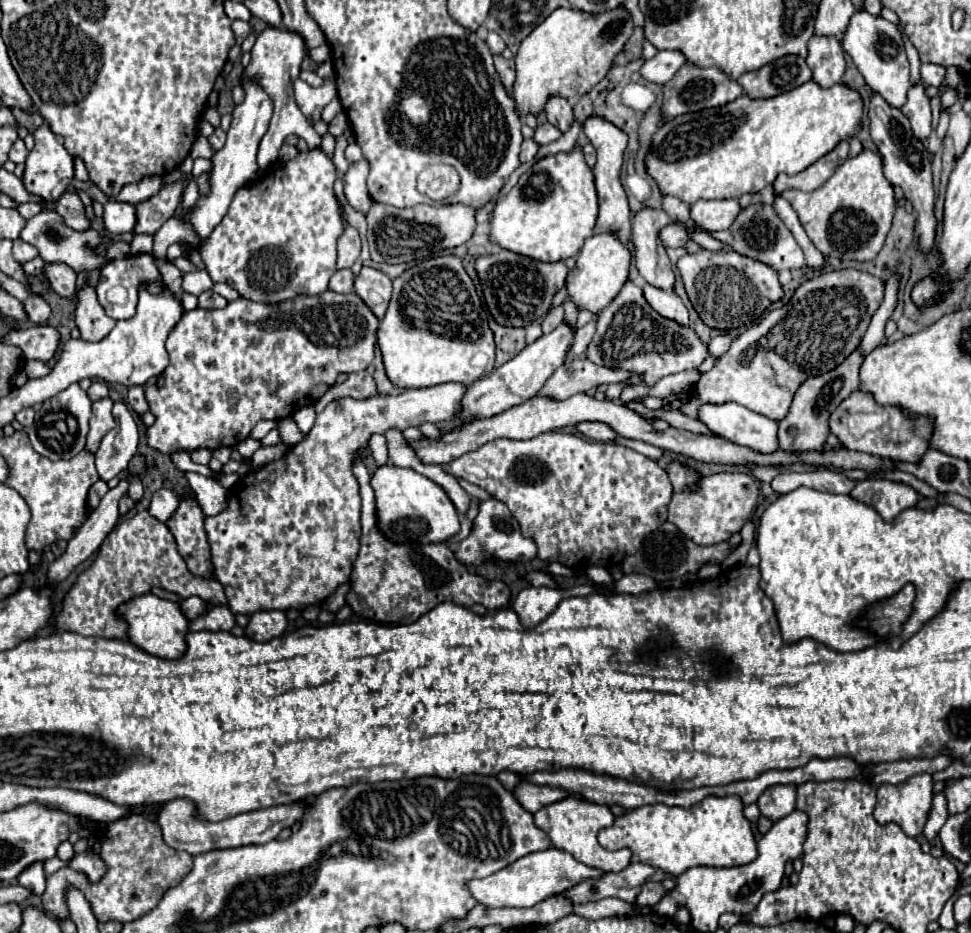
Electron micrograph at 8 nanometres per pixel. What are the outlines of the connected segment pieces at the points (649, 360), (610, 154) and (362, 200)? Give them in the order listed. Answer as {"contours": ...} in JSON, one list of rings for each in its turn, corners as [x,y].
{"contours":[[[[627,281],[615,301],[611,301],[611,305],[601,311],[597,333],[587,347],[587,357],[593,363],[635,371],[639,375],[631,377],[629,383],[645,381],[649,385],[665,375],[699,367],[707,355],[707,343],[703,343],[691,327],[679,325],[677,321],[665,319],[655,313],[645,301],[641,289],[635,287],[631,281]]],[[[589,115],[583,123],[583,133],[591,141],[591,145],[597,151],[597,163],[593,167],[595,173],[595,185],[597,185],[597,195],[599,195],[599,217],[595,223],[595,233],[605,233],[607,229],[615,229],[619,237],[623,237],[623,243],[629,241],[631,237],[631,209],[627,201],[627,193],[621,183],[621,165],[623,165],[623,153],[627,149],[627,133],[619,127],[615,127],[611,121],[605,117]]],[[[361,159],[359,163],[353,163],[349,167],[349,171],[343,177],[343,185],[345,185],[345,197],[347,201],[357,209],[367,213],[367,209],[371,207],[373,199],[367,191],[367,173],[369,173],[369,163],[365,159]]]]}

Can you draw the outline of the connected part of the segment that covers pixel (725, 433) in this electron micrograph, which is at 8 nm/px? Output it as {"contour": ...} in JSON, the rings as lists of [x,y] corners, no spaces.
{"contour":[[[705,403],[699,407],[699,421],[705,423],[715,435],[753,447],[761,453],[773,453],[779,447],[777,423],[739,403]]]}

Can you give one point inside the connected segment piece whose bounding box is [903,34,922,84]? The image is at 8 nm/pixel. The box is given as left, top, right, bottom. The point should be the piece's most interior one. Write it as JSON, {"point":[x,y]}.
{"point":[913,57]}

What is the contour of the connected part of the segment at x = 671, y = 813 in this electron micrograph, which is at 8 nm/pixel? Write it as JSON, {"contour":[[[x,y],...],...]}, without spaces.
{"contour":[[[709,795],[689,809],[645,805],[625,811],[623,815],[615,817],[615,823],[611,827],[599,831],[599,843],[605,849],[629,847],[641,859],[641,863],[667,871],[673,877],[679,877],[683,871],[697,865],[735,867],[747,865],[757,857],[753,829],[743,815],[743,803],[739,801],[739,797],[731,795]]]}

